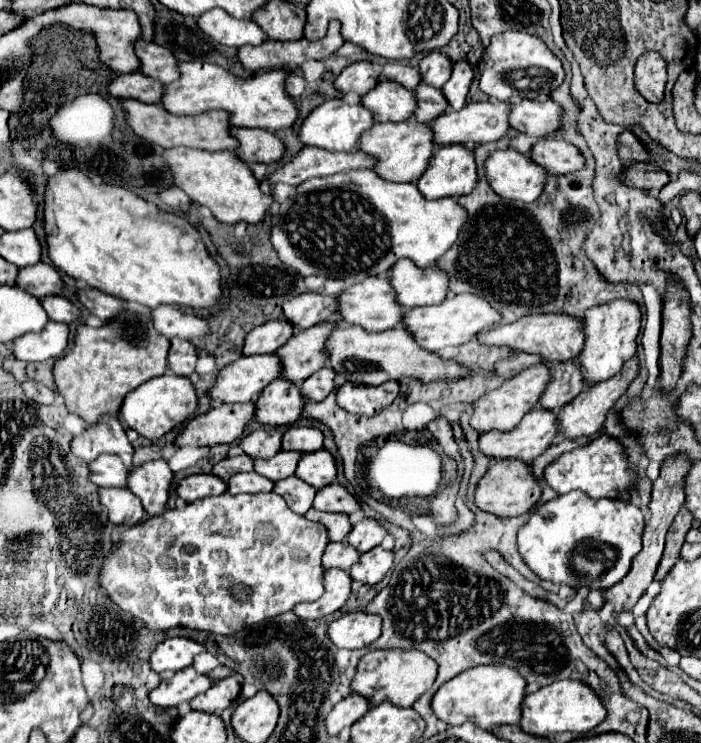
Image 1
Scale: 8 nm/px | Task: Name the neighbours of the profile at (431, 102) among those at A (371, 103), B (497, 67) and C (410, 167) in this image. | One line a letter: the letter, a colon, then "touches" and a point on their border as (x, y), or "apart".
A: touches (416, 102)
B: apart
C: touches (420, 122)

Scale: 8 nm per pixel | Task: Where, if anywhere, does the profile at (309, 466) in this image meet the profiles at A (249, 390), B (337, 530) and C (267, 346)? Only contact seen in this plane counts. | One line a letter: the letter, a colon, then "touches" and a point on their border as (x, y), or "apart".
A: apart
B: apart
C: apart

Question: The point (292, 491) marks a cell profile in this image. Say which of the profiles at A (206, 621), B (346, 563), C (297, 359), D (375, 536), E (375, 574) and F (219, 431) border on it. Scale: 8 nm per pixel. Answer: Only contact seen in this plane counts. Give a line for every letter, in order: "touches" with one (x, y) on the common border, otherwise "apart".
A: touches (287, 503)
B: apart
C: apart
D: apart
E: apart
F: apart

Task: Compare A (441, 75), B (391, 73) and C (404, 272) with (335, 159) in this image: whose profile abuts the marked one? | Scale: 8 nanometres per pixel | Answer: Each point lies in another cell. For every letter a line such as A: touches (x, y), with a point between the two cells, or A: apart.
A: apart
B: apart
C: apart

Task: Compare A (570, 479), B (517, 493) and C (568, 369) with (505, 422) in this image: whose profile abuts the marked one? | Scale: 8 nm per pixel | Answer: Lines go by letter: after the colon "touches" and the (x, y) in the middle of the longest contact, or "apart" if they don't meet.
A: apart
B: apart
C: touches (547, 384)

